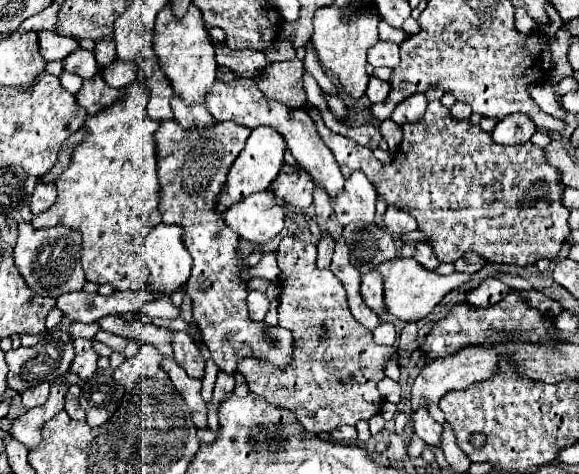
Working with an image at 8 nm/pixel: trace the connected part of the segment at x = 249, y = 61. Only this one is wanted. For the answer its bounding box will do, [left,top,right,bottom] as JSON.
[213,42,269,78]

